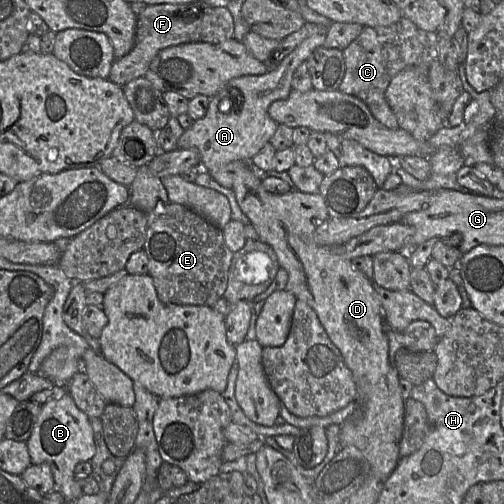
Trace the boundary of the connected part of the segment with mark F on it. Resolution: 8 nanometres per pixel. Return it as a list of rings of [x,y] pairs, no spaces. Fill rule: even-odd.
[[[204,2],[185,4],[151,4],[137,16],[135,43],[125,56],[115,59],[108,79],[123,86],[144,77],[152,60],[163,49],[185,43],[205,42],[219,44],[233,38],[234,20],[225,5],[210,7]]]

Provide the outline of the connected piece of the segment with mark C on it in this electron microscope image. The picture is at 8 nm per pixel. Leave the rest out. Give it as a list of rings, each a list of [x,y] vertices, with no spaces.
[[[402,17],[389,26],[365,26],[359,36],[344,50],[345,74],[339,91],[362,100],[372,115],[389,129],[397,129],[396,115],[390,108],[385,91],[391,79],[409,67],[426,67],[438,59],[437,32],[419,29],[409,19]]]

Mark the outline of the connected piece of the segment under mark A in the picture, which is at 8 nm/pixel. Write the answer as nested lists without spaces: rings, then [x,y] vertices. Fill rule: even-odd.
[[[318,33],[304,39],[278,66],[270,68],[263,75],[246,75],[230,80],[213,97],[203,118],[194,121],[178,140],[178,149],[197,149],[201,156],[202,168],[206,171],[218,169],[233,161],[250,160],[268,143],[279,124],[268,114],[269,106],[276,100],[286,99],[292,88],[292,77],[300,64],[320,46],[323,46],[325,34]],[[240,96],[240,102],[238,99]],[[230,97],[236,101],[237,109],[230,114],[222,113],[220,102]]]

